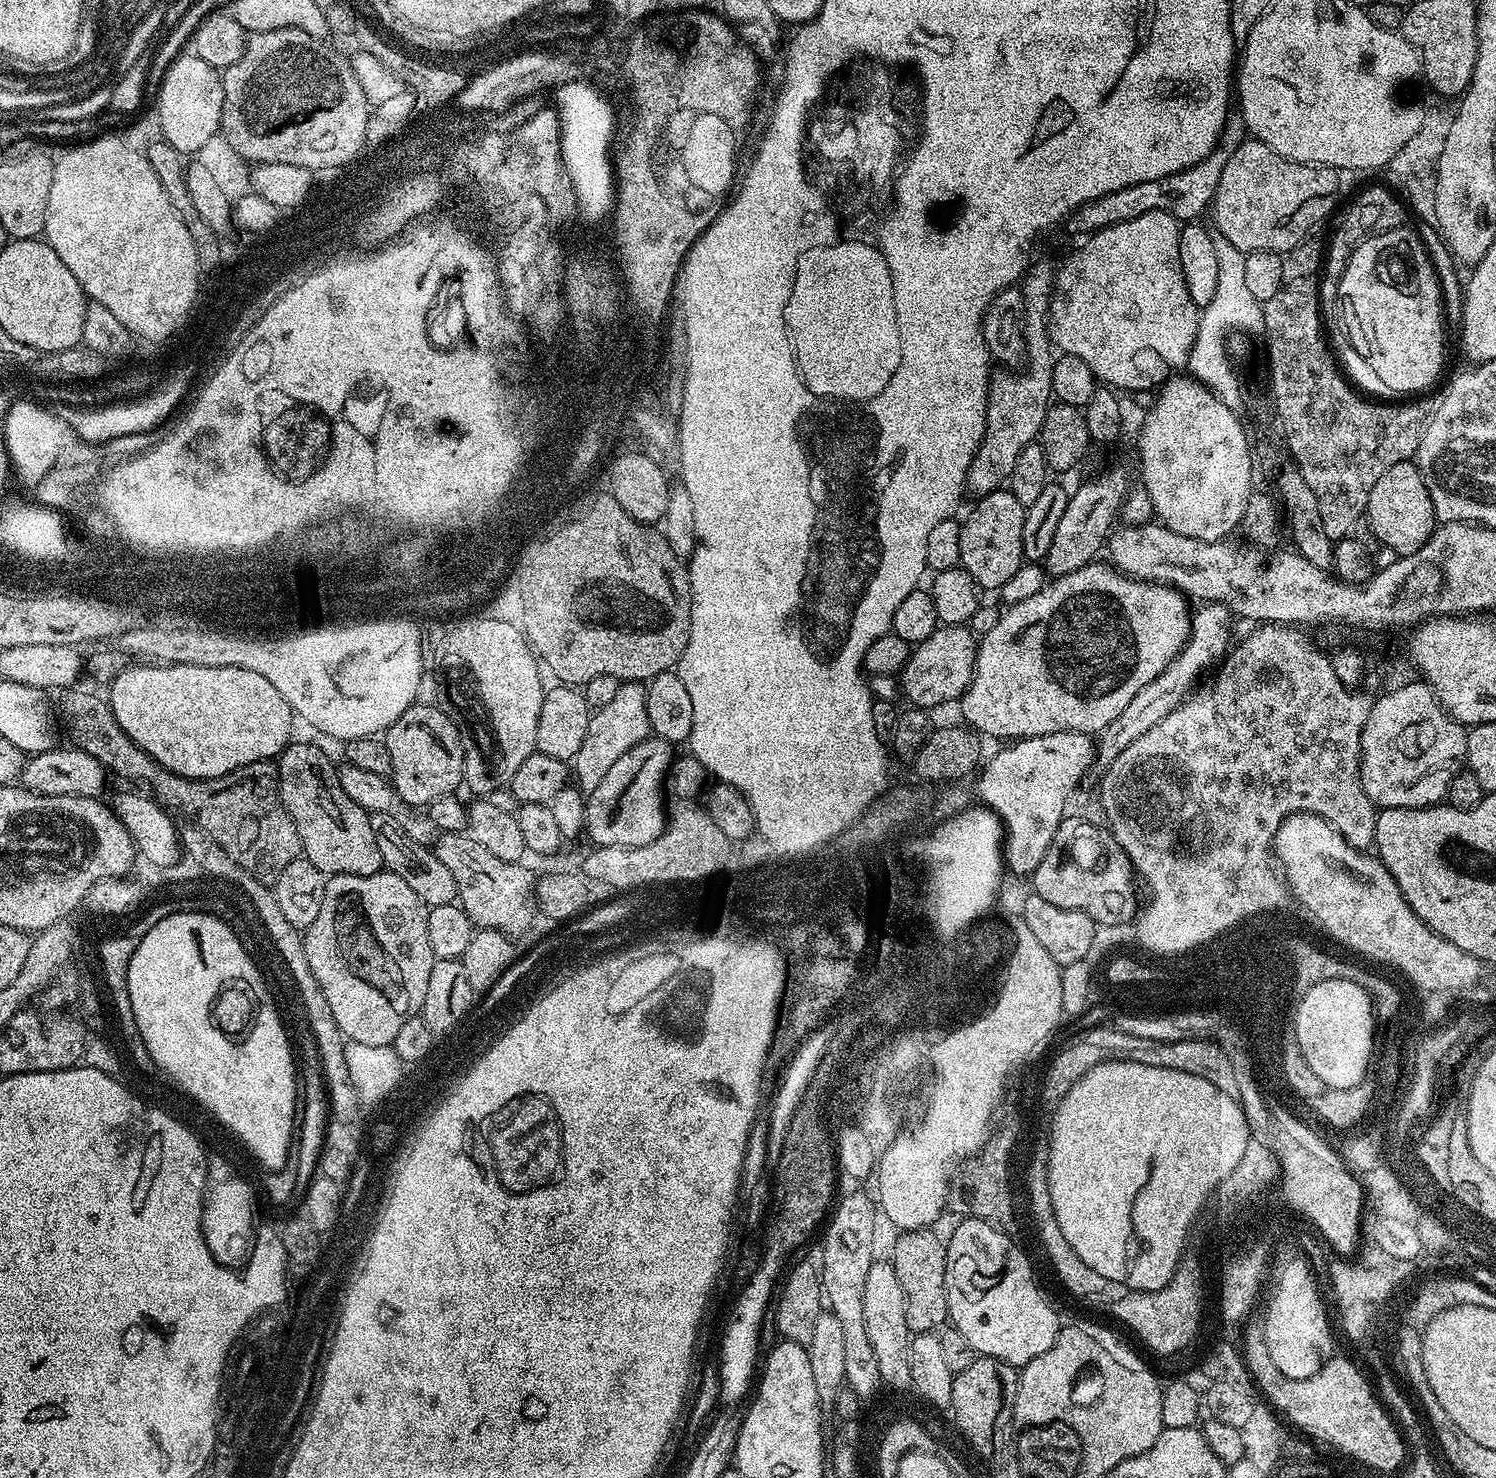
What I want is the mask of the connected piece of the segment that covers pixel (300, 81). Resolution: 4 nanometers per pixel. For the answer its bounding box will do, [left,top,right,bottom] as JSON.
[220,28,370,170]

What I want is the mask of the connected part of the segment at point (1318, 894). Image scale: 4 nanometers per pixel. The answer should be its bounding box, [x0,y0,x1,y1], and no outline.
[1274,812,1479,988]

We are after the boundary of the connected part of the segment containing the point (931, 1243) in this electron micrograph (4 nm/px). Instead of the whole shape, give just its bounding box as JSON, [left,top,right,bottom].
[890,1228,948,1333]

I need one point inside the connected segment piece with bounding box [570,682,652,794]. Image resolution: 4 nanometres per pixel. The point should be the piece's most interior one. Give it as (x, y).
(619, 725)

